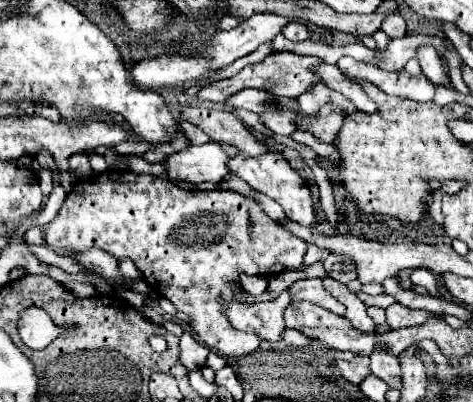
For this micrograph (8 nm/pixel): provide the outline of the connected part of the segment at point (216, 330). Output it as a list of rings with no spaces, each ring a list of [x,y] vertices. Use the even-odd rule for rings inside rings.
[[[107,170],[85,180],[77,180],[67,194],[59,214],[45,228],[45,242],[69,252],[83,252],[87,248],[101,248],[115,258],[131,258],[141,272],[141,278],[151,284],[151,290],[171,300],[177,310],[191,318],[191,330],[203,340],[205,346],[223,356],[245,356],[257,350],[261,338],[255,334],[231,328],[227,308],[231,300],[249,304],[241,296],[239,276],[273,276],[283,270],[293,270],[303,262],[307,244],[291,236],[275,220],[271,220],[251,198],[231,190],[199,190],[183,188],[173,182],[149,174],[133,174],[127,170]],[[253,214],[253,236],[249,234],[249,216]]]

